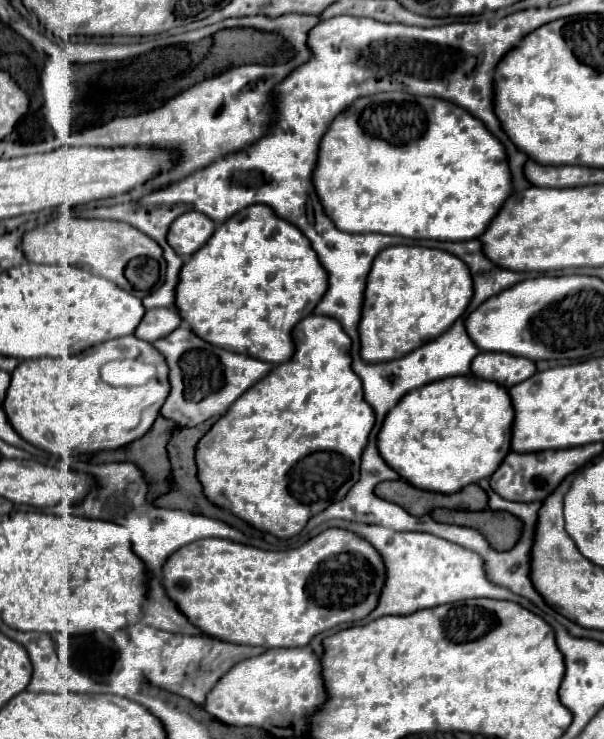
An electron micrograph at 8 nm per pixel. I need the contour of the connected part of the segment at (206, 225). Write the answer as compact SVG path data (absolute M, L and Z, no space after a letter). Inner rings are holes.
M191 211L183 213L183 217L177 217L177 221L173 221L167 241L179 257L189 257L207 243L213 231L215 223L207 215Z

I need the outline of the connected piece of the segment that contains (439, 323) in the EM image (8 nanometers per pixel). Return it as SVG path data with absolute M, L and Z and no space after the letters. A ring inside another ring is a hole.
M385 247L367 277L363 317L359 323L361 357L369 363L405 357L419 345L445 333L473 299L473 281L459 257L427 247Z

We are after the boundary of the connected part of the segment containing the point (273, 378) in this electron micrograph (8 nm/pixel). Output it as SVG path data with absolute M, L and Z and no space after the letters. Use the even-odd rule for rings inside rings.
M307 315L295 325L293 341L293 359L275 365L267 377L247 389L197 445L199 481L207 499L255 529L281 539L301 533L313 515L343 499L357 483L361 455L375 425L375 413L367 405L361 381L351 369L351 339L339 321L323 315Z

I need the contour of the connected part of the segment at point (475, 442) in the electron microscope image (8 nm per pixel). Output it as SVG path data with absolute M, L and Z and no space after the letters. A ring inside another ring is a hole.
M475 375L447 377L443 381L433 381L431 385L423 385L407 393L407 397L403 397L403 401L399 401L399 405L395 405L391 413L387 413L377 435L379 453L387 461L387 465L397 471L407 483L425 491L457 493L459 489L495 473L503 457L511 451L513 419L513 403L509 391L503 385L487 379L483 381Z

